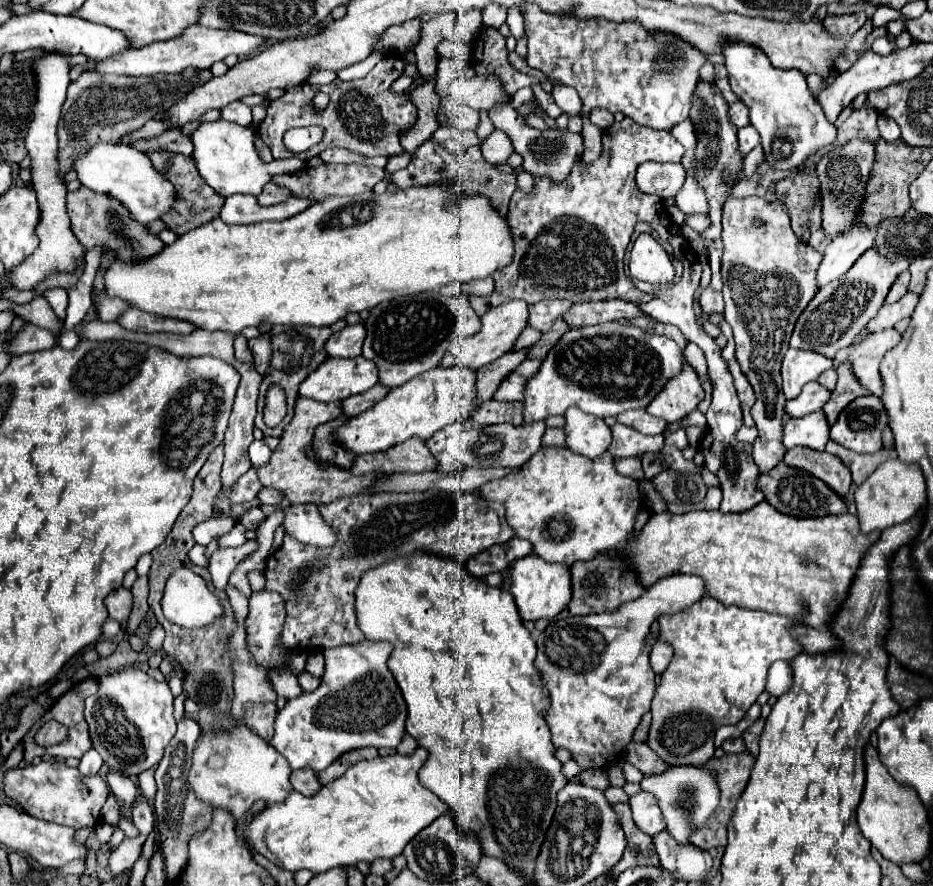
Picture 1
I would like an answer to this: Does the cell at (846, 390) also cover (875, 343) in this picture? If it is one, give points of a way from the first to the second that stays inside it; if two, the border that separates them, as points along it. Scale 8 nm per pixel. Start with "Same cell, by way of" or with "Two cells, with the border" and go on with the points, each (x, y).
Two cells, with the border (836, 369), (839, 369), (843, 364), (847, 364), (853, 373), (854, 379), (857, 379), (857, 382), (870, 393)

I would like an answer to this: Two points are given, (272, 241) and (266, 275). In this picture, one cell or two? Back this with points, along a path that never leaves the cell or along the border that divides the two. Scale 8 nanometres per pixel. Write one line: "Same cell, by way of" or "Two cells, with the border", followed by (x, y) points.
Same cell, by way of (274, 258)

